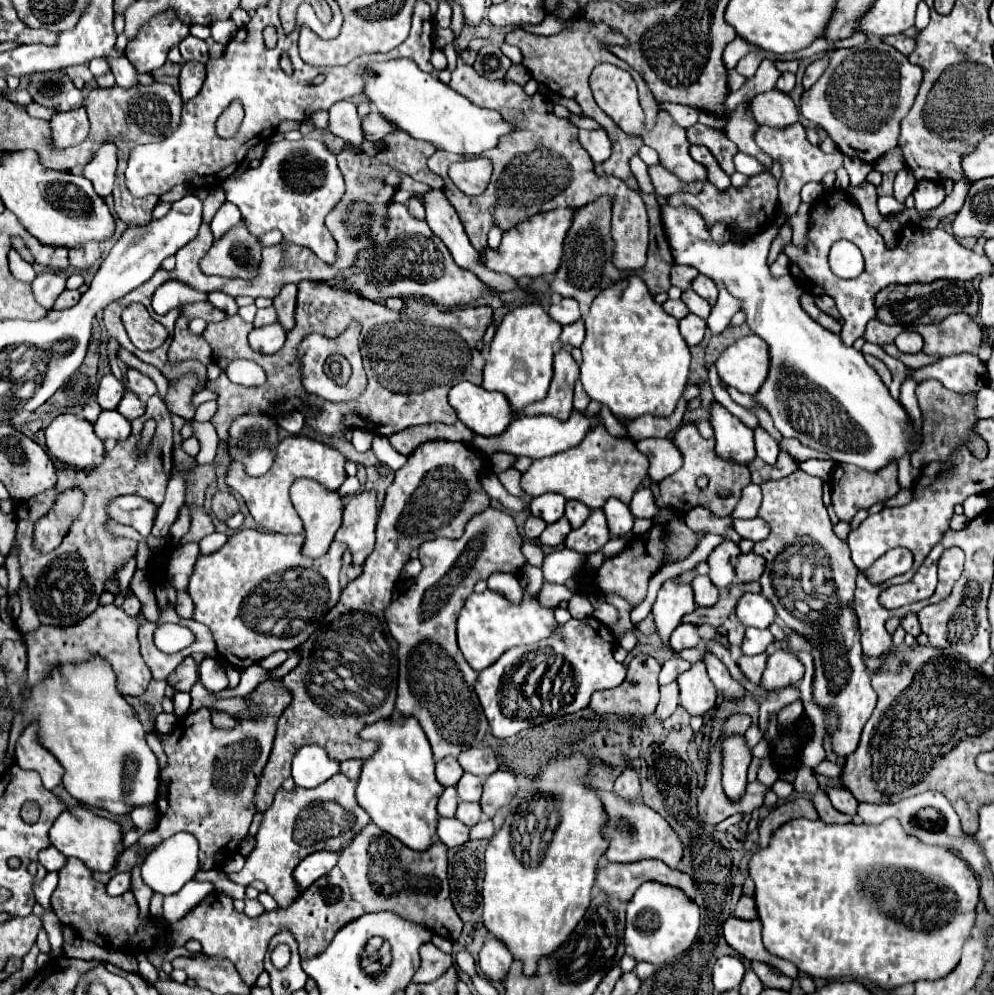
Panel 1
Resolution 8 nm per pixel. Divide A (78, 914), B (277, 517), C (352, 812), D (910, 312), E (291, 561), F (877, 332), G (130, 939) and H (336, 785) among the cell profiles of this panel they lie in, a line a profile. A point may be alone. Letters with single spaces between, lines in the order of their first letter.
A G
B
C H
D
E
F

